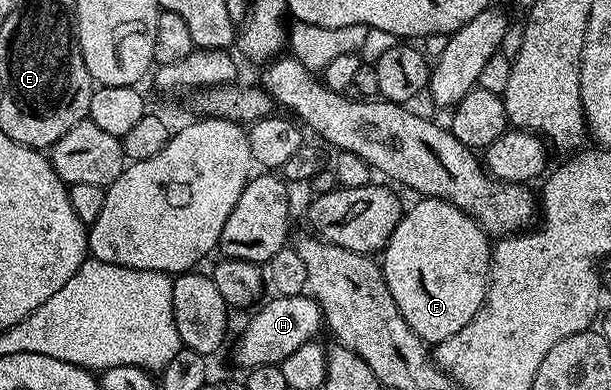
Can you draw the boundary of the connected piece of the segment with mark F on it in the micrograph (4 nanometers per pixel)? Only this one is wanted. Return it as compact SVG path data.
M437 197L416 199L409 209L407 206L398 227L394 227L382 256L384 278L390 287L390 295L394 295L394 303L398 303L398 311L402 311L406 323L424 342L439 343L450 339L450 335L458 335L458 331L462 331L474 315L478 315L488 290L492 245L484 228L458 207Z

